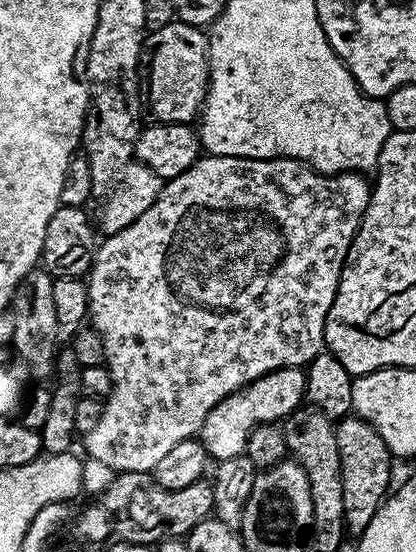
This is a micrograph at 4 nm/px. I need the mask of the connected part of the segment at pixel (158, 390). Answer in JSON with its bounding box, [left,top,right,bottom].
[82,155,371,473]

